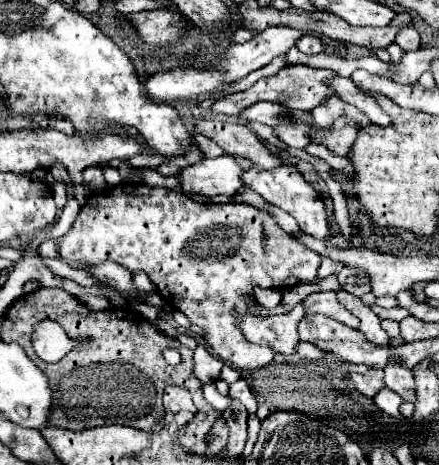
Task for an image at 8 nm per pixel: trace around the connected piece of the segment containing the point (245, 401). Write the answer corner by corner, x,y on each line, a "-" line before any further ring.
245,379
235,381
235,383
231,385
229,395
231,395
233,399
237,399
249,413
255,413
255,411
257,411
257,401
255,401
255,397
253,397
253,393
251,393
251,389
249,389
249,385
247,385

